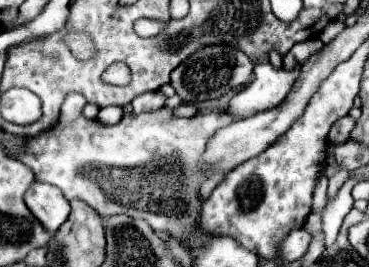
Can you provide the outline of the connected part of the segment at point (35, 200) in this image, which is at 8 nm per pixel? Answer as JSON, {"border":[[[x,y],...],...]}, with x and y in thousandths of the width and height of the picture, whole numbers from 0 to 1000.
{"border":[[[92,682],[70,734],[70,772],[81,779],[81,794],[114,831],[114,846],[146,884],[146,869],[184,824],[190,801],[190,764],[173,742],[173,727],[136,697],[136,689],[114,689],[114,682]]]}

